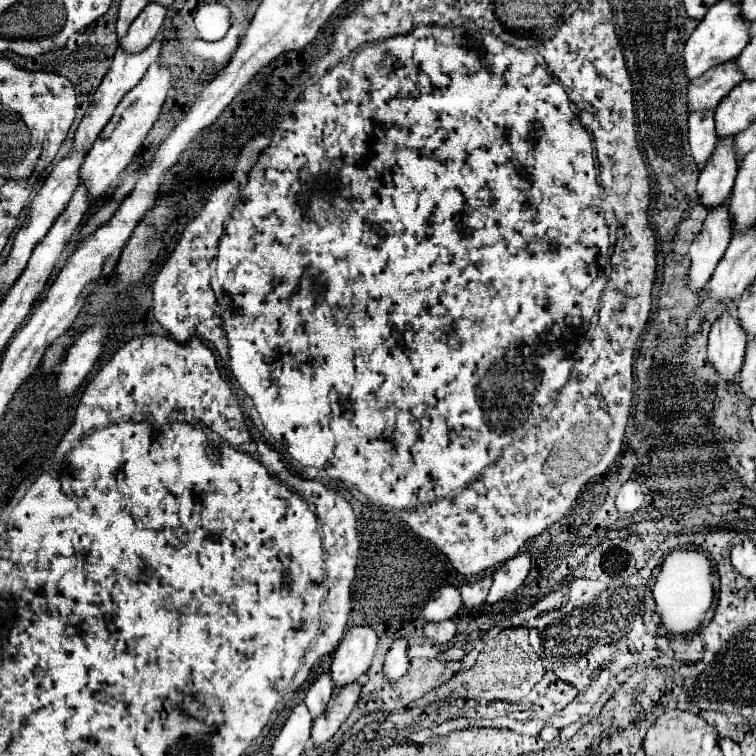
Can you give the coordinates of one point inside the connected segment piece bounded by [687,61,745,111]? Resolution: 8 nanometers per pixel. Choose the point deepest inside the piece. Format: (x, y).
(704, 93)

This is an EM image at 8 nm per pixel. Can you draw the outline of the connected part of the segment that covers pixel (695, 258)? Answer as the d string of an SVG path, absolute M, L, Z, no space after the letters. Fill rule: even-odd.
M729 205L711 207L701 233L695 237L691 245L691 269L689 269L689 287L703 289L707 279L711 279L719 259L723 259L727 245L733 237L733 219L729 213Z

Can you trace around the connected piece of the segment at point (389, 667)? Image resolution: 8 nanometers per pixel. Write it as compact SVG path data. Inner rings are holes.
M395 639L391 649L387 651L387 659L385 659L385 675L389 679L399 679L407 673L409 669L409 657L407 657L407 647L409 647L409 641L407 639Z

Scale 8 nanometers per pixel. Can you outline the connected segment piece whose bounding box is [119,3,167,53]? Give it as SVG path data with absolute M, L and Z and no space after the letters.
M149 3L139 17L131 23L129 33L125 35L123 41L119 41L119 47L125 51L143 51L151 45L151 39L159 33L159 29L163 27L163 19L165 19L165 7L159 3Z

